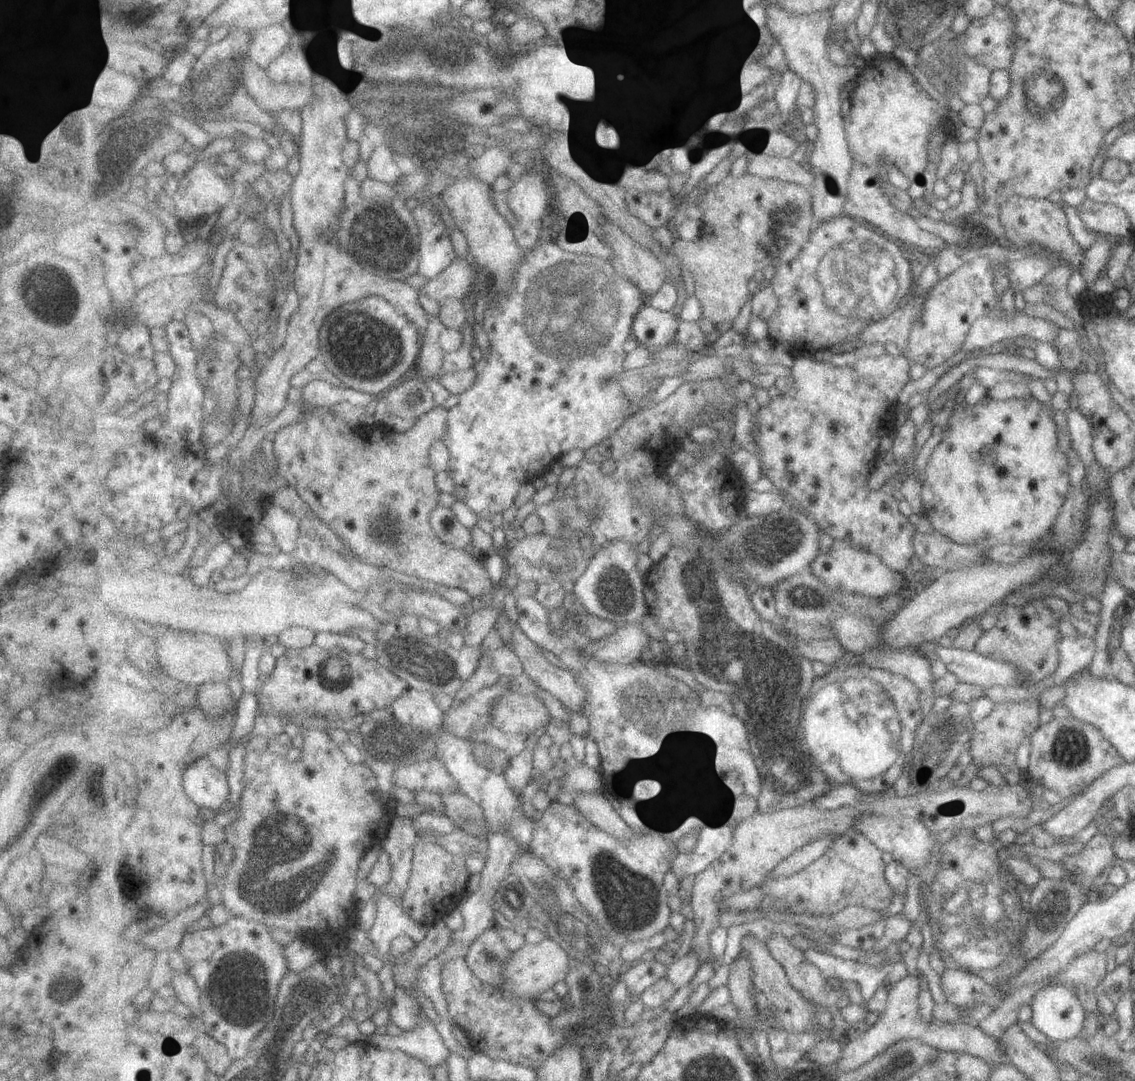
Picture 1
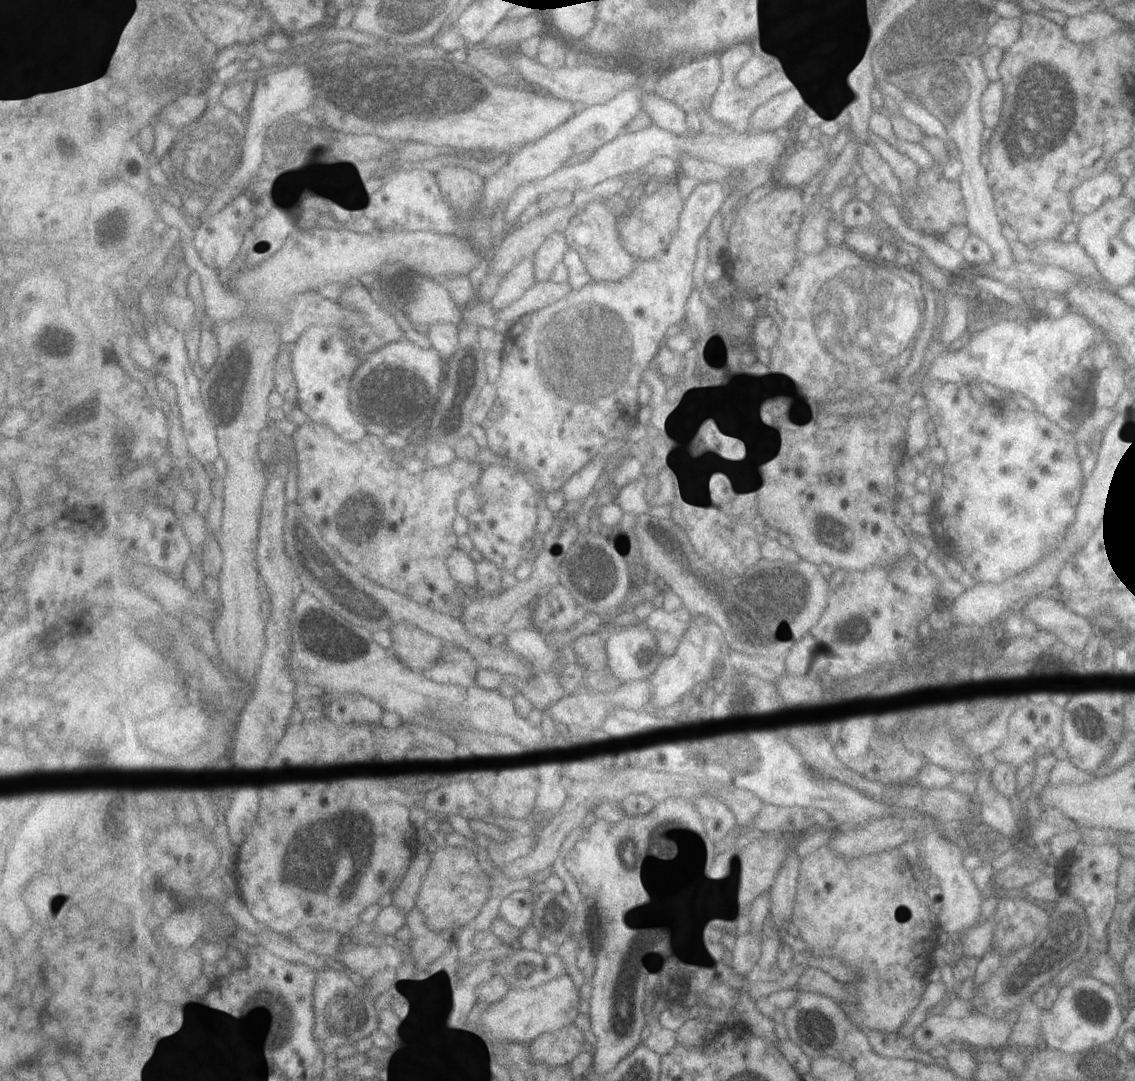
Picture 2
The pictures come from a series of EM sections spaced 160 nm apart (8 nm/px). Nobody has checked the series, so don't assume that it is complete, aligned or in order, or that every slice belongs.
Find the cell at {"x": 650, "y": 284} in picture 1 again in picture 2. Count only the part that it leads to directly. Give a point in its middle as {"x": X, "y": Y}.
{"x": 595, "y": 232}

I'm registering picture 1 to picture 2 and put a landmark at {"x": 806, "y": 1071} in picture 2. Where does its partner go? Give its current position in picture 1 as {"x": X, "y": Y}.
{"x": 776, "y": 1049}

